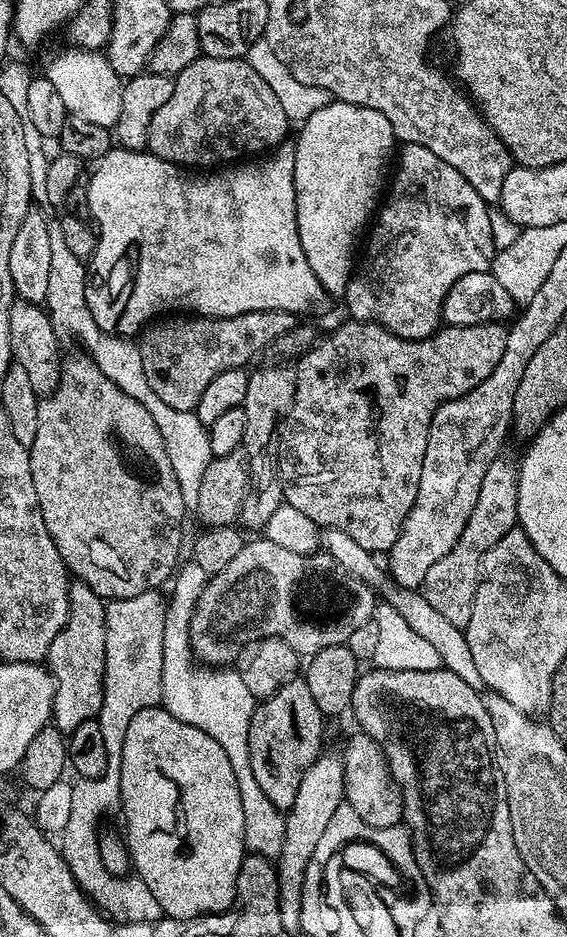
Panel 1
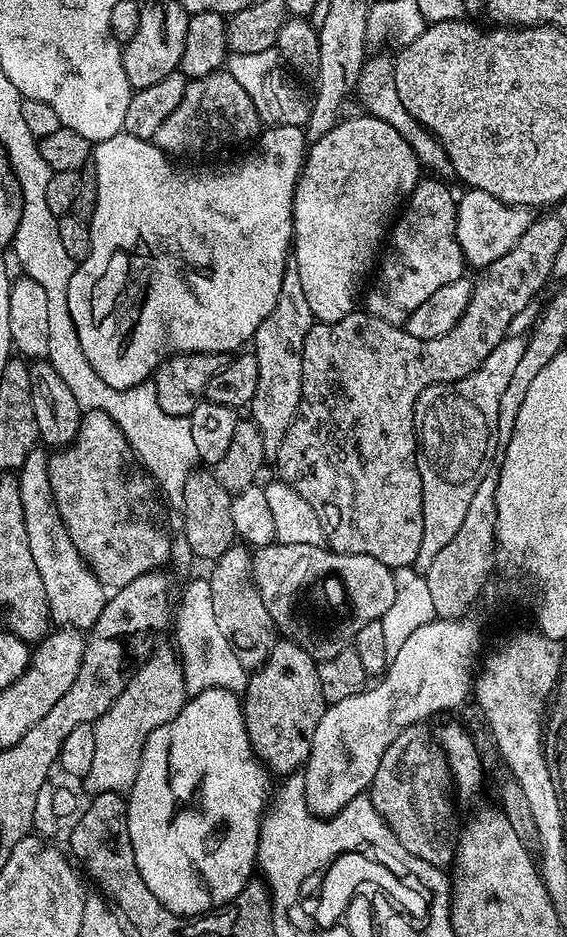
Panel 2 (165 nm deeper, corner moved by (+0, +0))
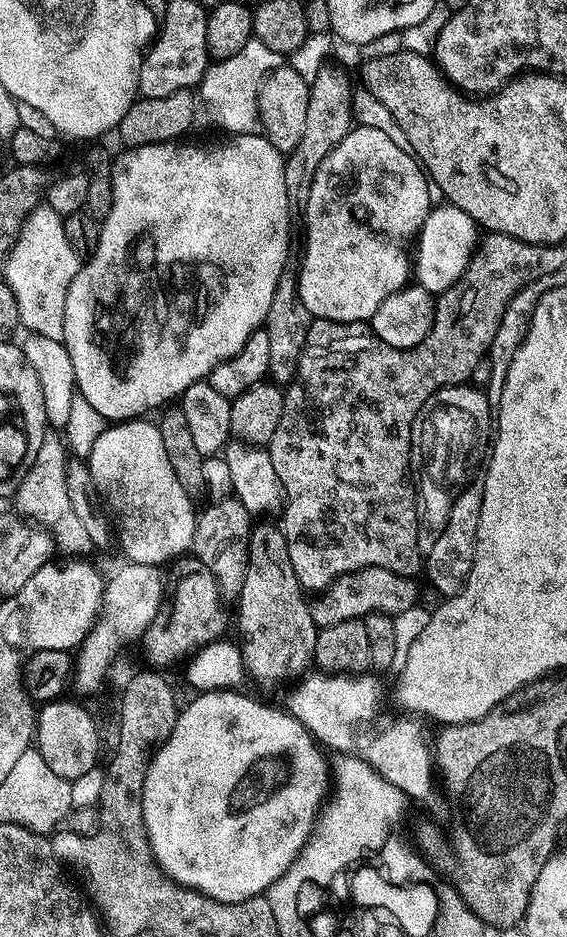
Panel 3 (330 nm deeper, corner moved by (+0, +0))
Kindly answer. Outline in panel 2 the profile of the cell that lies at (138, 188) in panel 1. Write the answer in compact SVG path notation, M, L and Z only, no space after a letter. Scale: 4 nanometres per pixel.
M274 125L261 131L252 153L233 168L175 168L173 161L157 148L152 140L134 138L123 131L99 141L92 149L91 163L96 167L96 209L90 221L92 249L85 260L76 264L76 272L70 278L68 305L78 342L90 362L90 366L113 389L128 389L147 381L163 360L186 352L211 352L213 354L235 353L255 337L258 326L274 310L282 290L284 267L290 262L290 249L294 244L292 231L292 203L296 183L304 168L306 155L306 132L298 125Z

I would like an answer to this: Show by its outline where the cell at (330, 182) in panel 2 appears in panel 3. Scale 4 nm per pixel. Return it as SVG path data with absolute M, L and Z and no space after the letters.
M353 127L344 135L342 142L338 142L338 146L334 146L334 150L330 150L330 154L326 154L322 166L318 166L318 174L314 174L314 186L310 186L310 202L306 202L306 210L302 213L304 228L308 231L308 241L304 244L304 257L298 260L300 297L302 306L306 306L310 315L318 320L333 320L343 324L368 322L371 321L374 310L378 310L378 306L382 306L382 302L386 302L386 298L390 298L390 294L400 291L409 283L410 249L419 237L420 227L424 224L424 220L428 217L434 204L434 201L428 197L428 184L430 188L429 177L415 155L411 151L402 150L389 135L378 129Z

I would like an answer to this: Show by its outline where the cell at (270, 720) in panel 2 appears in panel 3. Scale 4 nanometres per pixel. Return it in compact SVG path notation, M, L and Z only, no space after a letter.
M257 523L253 527L251 533L251 539L248 542L249 552L248 552L248 569L246 570L246 578L242 582L242 590L240 591L240 598L238 601L238 607L240 607L240 636L244 639L244 644L242 643L243 660L247 675L257 680L264 688L272 688L275 684L284 684L287 680L292 680L291 682L296 682L301 679L309 671L310 665L313 663L312 655L314 654L314 642L316 641L317 626L312 620L312 609L310 607L309 601L303 600L300 597L302 593L302 587L295 576L294 570L285 563L284 560L284 543L286 543L286 537L279 527L276 528L272 524L260 524Z

